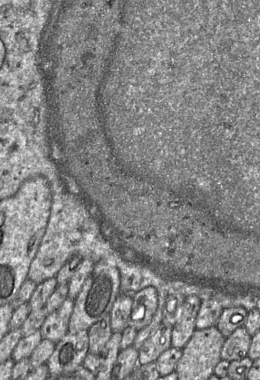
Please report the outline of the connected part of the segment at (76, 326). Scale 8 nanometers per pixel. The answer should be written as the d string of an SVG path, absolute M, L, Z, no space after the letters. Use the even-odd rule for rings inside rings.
M106 261L94 264L93 271L74 300L68 332L76 333L89 328L109 315L120 295L120 274L116 266Z

